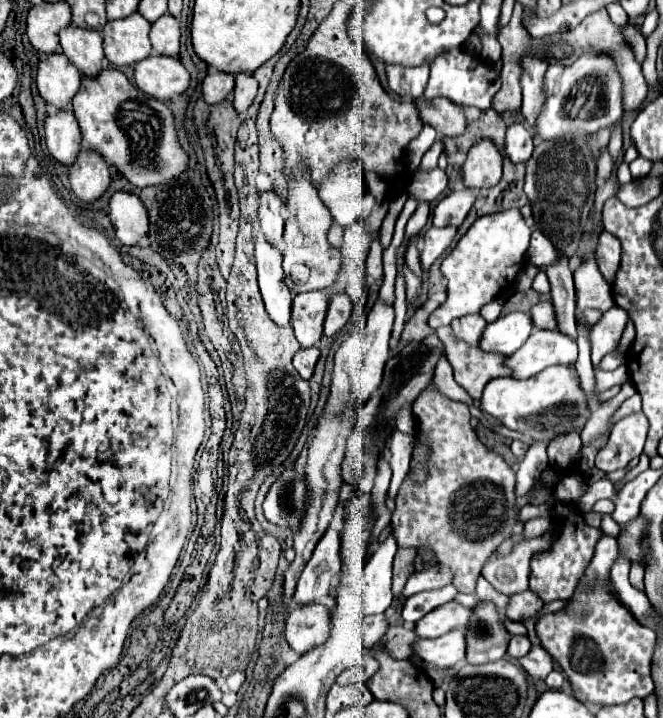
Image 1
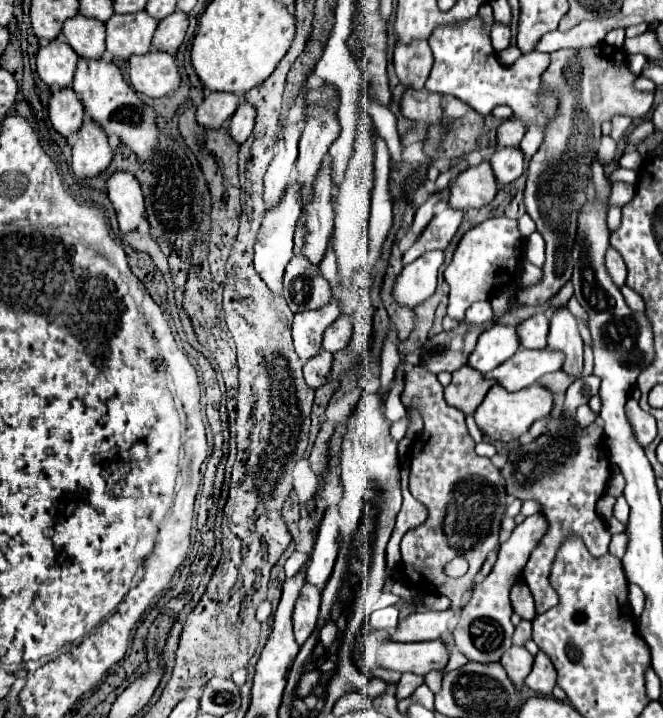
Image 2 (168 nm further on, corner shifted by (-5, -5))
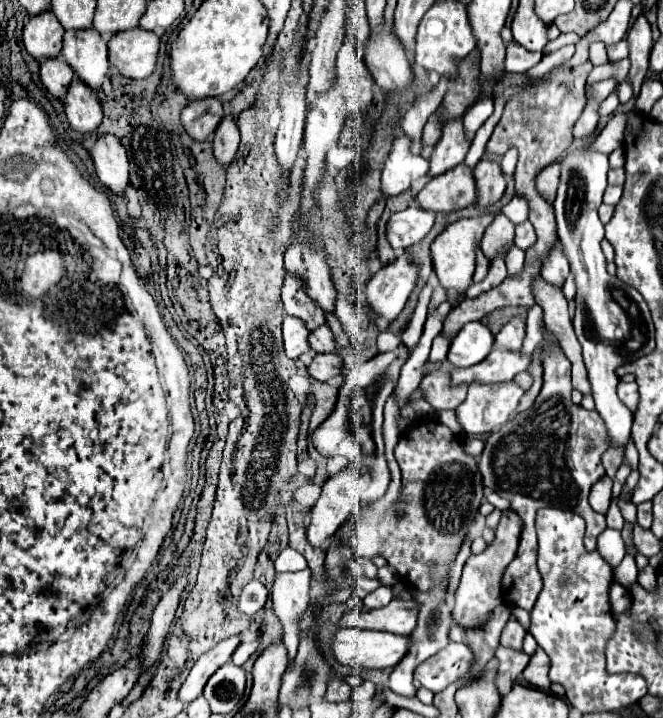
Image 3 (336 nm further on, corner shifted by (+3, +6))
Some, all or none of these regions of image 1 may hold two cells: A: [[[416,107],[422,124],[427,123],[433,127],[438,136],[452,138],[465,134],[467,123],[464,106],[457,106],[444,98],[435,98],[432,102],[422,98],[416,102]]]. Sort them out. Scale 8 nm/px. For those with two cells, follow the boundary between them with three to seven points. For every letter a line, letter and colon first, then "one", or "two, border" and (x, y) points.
A: one

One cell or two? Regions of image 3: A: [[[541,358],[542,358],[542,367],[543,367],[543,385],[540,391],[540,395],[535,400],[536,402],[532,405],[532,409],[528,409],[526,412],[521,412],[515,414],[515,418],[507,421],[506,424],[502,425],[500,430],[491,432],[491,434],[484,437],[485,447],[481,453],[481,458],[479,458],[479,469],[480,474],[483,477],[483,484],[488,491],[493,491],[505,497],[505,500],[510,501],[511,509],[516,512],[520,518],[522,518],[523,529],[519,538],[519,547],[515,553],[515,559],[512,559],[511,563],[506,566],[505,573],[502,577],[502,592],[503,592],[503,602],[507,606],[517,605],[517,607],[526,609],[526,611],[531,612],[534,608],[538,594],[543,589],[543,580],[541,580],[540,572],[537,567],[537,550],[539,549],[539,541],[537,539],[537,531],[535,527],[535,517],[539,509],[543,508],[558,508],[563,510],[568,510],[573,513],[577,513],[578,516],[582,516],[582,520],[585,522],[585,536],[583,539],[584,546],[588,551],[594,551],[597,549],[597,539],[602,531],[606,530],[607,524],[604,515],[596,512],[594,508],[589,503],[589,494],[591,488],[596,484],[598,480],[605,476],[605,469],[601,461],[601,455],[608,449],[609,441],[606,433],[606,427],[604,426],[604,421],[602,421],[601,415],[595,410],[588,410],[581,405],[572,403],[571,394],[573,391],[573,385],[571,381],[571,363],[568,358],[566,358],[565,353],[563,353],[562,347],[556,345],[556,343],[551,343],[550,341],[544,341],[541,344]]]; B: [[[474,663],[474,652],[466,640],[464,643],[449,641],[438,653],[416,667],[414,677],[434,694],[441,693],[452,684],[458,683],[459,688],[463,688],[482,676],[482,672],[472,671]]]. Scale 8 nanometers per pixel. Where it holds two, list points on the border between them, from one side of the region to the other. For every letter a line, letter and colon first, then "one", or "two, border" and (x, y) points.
A: one
B: one

